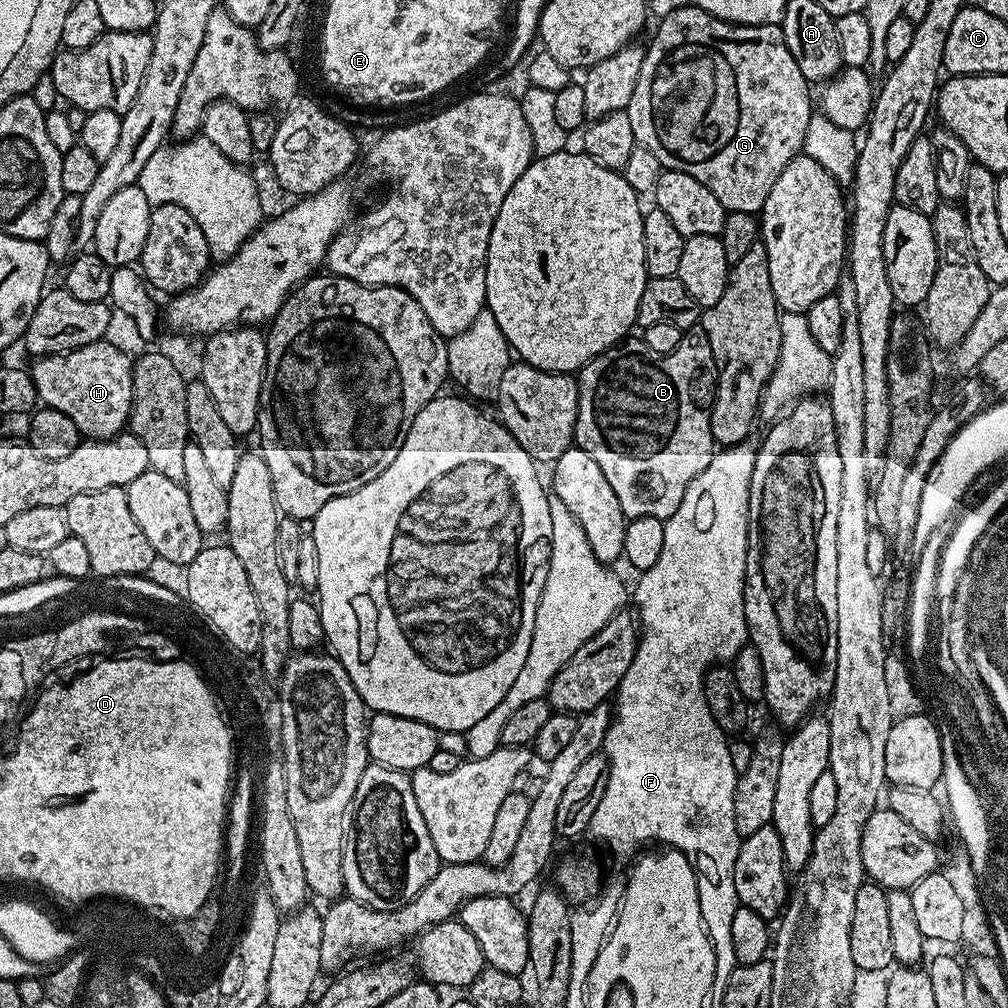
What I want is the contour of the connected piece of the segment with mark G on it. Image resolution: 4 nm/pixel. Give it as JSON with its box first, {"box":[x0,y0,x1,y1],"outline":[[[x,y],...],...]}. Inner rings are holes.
{"box":[626,8,814,213],"outline":[[[679,8],[663,16],[657,24],[660,25],[657,26],[652,41],[646,44],[642,70],[638,74],[634,94],[626,109],[636,142],[646,146],[646,150],[651,150],[658,157],[661,169],[698,178],[698,182],[702,182],[702,186],[706,186],[706,190],[710,190],[710,194],[714,194],[714,198],[718,198],[718,202],[722,202],[728,212],[759,213],[774,187],[774,182],[778,182],[778,174],[782,174],[782,170],[795,156],[801,155],[806,126],[810,126],[810,118],[814,114],[814,96],[808,93],[810,81],[802,74],[802,70],[798,70],[794,54],[786,50],[783,27],[780,24],[730,24],[700,8]]]}

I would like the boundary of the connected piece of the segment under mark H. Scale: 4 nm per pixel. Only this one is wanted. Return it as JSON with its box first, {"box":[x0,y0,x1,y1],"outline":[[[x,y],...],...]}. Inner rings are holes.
{"box":[30,338,133,440],"outline":[[[105,338],[102,340],[95,340],[92,344],[87,344],[81,348],[74,349],[73,352],[61,352],[58,356],[42,356],[35,361],[36,365],[31,365],[30,371],[32,373],[32,381],[36,387],[36,398],[37,401],[43,407],[53,408],[58,410],[62,414],[66,414],[66,418],[70,418],[70,422],[74,422],[74,426],[78,426],[81,437],[91,438],[94,440],[106,440],[113,436],[120,435],[121,432],[125,431],[126,425],[129,423],[129,416],[131,414],[131,404],[132,404],[132,364],[133,357],[127,356],[122,349],[116,344],[111,344],[111,339]]]}

